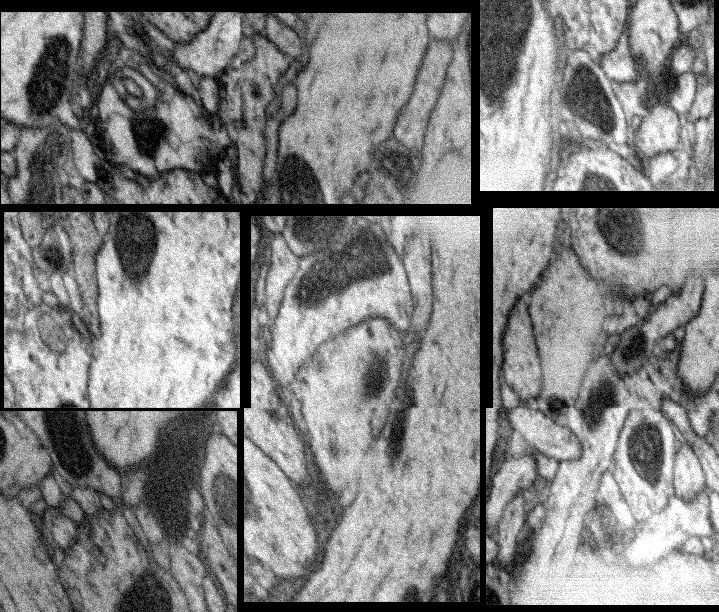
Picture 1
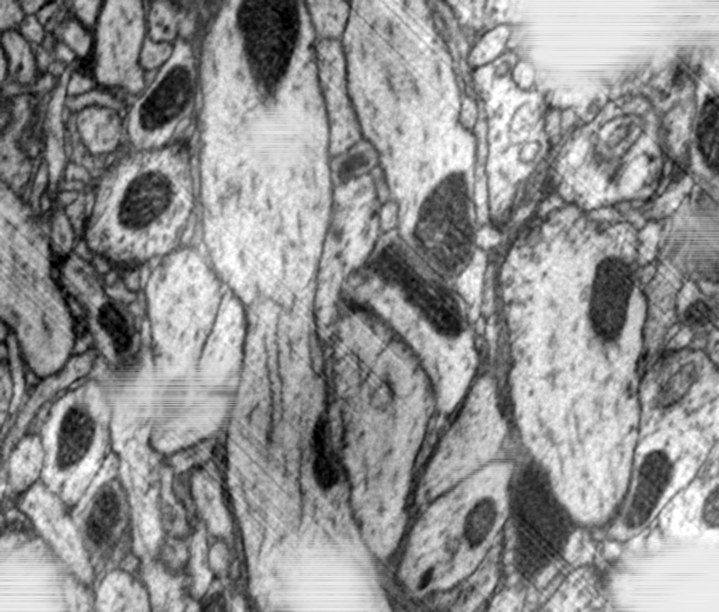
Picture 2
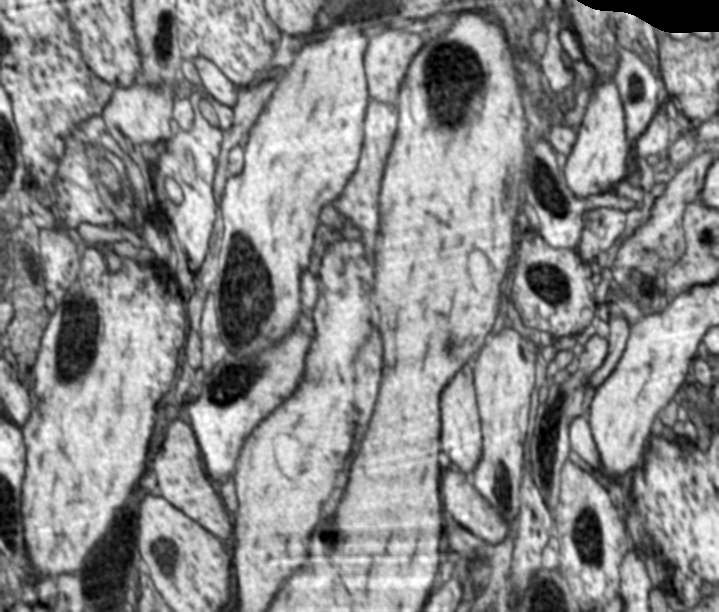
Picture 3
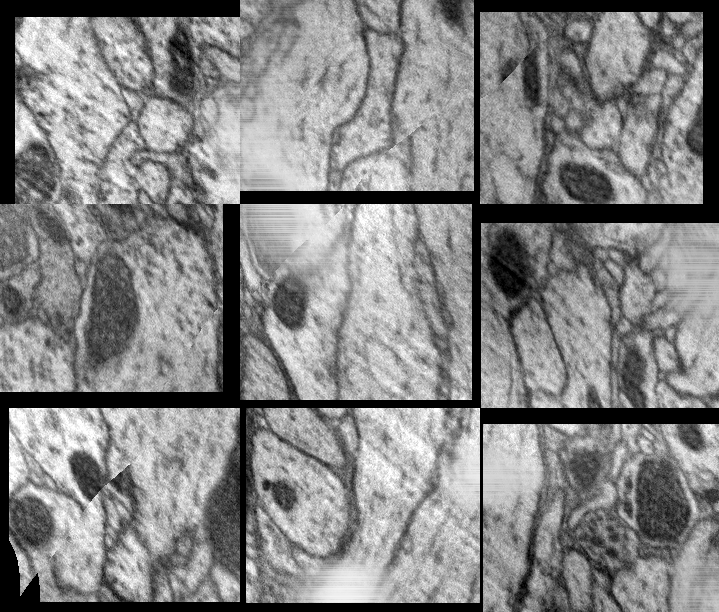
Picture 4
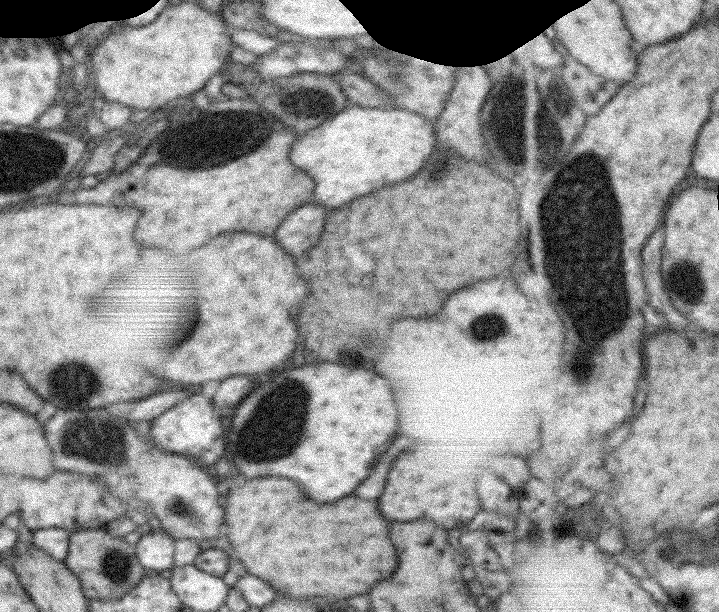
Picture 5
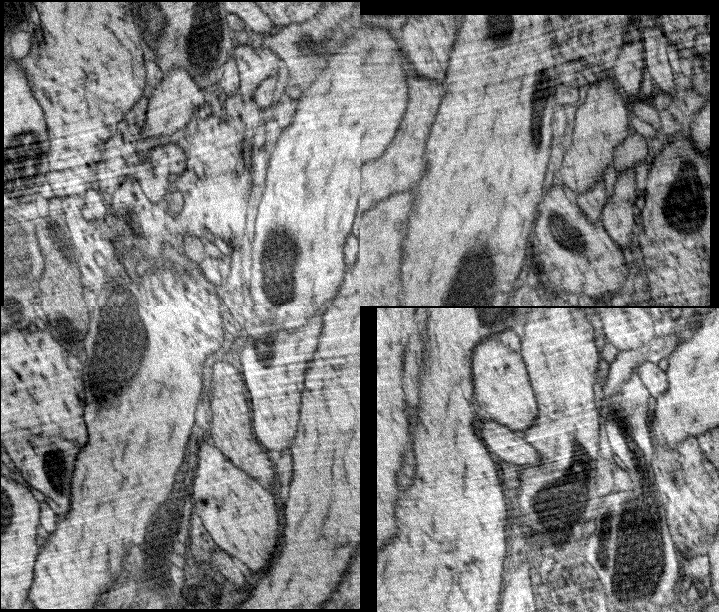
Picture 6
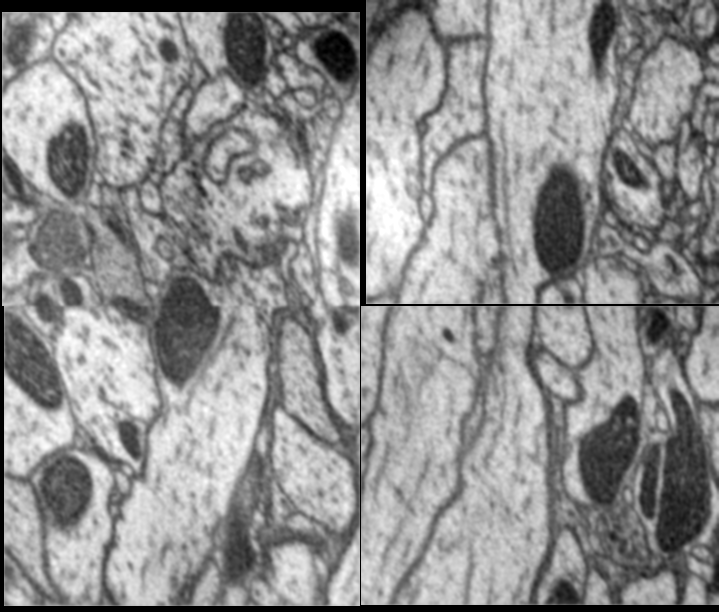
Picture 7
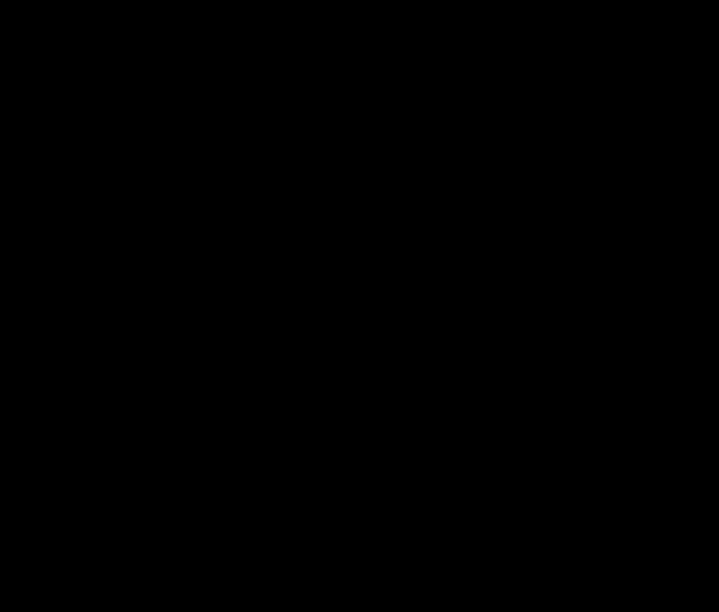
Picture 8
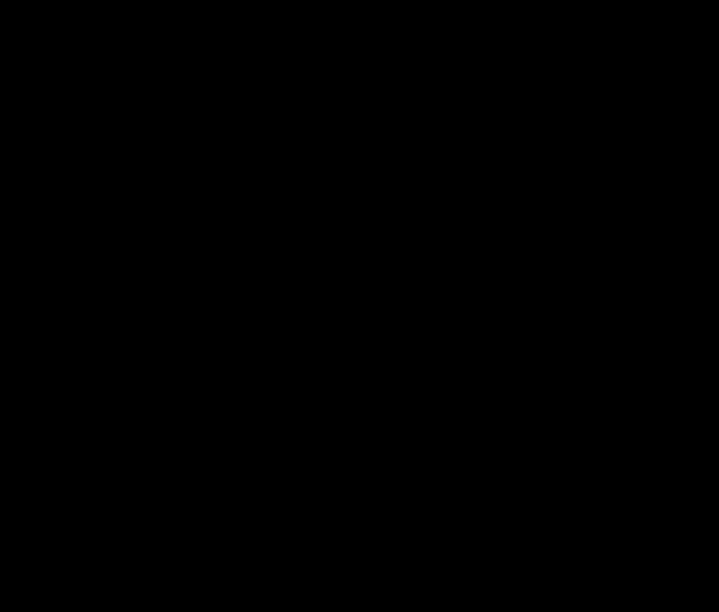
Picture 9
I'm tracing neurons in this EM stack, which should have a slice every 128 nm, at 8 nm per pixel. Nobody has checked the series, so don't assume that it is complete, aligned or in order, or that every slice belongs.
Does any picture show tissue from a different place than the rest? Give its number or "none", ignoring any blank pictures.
5

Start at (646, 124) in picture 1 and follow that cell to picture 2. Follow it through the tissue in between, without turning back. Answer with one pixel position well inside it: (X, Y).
(99, 128)

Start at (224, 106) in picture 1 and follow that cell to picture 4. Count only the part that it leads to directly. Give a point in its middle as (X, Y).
(227, 192)

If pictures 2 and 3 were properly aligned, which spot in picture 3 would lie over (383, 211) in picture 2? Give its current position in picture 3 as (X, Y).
(303, 272)

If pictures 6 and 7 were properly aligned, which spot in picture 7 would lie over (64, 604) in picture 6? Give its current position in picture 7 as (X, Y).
(141, 569)

